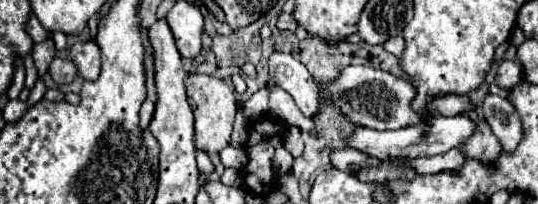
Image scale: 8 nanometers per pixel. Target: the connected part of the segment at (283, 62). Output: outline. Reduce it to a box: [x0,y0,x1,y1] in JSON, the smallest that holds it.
[269,52,319,116]

